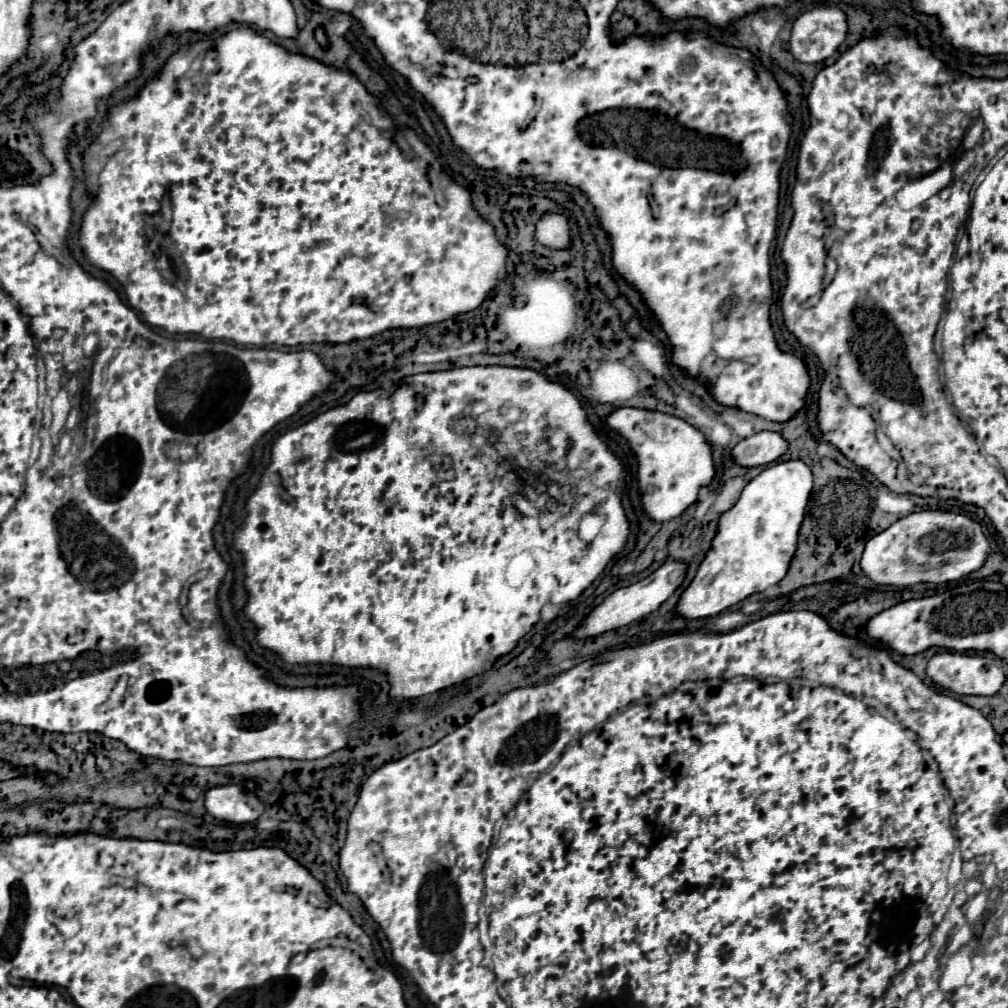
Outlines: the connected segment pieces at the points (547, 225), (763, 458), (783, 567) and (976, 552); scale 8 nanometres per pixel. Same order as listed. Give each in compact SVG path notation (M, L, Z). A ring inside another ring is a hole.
M554 213L540 219L536 225L536 239L552 249L566 249L570 247L570 227L564 215Z
M760 431L752 437L742 439L732 451L732 459L742 467L758 467L766 463L774 463L782 453L786 453L788 445L780 433Z
M776 461L776 465L764 469L758 477L754 477L744 487L738 503L730 511L720 515L718 531L710 543L710 549L708 549L704 561L700 563L696 577L680 595L680 599L674 607L674 615L684 617L684 619L716 617L718 613L744 601L752 593L760 593L760 591L780 583L782 577L786 575L792 555L796 551L798 529L804 521L804 509L806 509L810 491L812 491L812 471L802 461Z
M918 511L874 535L864 547L860 567L876 585L906 587L914 583L946 583L980 569L988 553L988 539L970 517L948 511Z

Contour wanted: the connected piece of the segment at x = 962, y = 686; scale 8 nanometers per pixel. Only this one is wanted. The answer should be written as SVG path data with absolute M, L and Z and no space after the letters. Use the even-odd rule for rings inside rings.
M938 653L930 659L926 675L940 687L958 695L994 695L1004 685L1004 673L996 667L994 659L984 655L962 655L962 653Z

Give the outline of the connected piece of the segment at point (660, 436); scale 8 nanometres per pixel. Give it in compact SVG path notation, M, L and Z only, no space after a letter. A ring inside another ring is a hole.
M614 409L606 425L622 435L638 459L638 491L642 511L656 523L666 523L684 513L694 501L700 487L714 479L712 451L704 435L684 419L644 409Z

